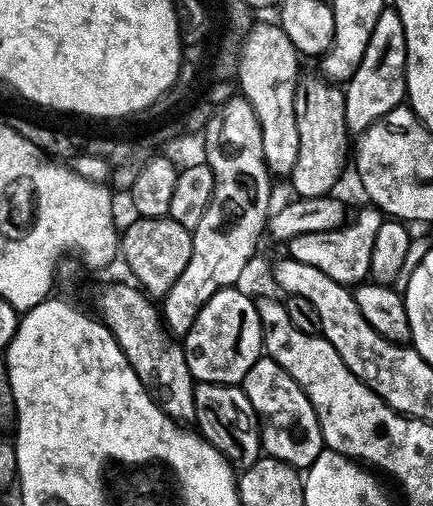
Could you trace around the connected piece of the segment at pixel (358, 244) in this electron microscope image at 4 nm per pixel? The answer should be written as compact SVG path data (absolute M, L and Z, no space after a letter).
M365 207L353 220L351 217L339 228L314 234L298 234L298 238L287 241L287 255L298 262L306 262L306 266L322 270L322 274L334 278L334 282L339 284L355 286L365 283L369 279L370 254L374 254L374 238L378 234L378 226L382 226L385 219L379 208Z

